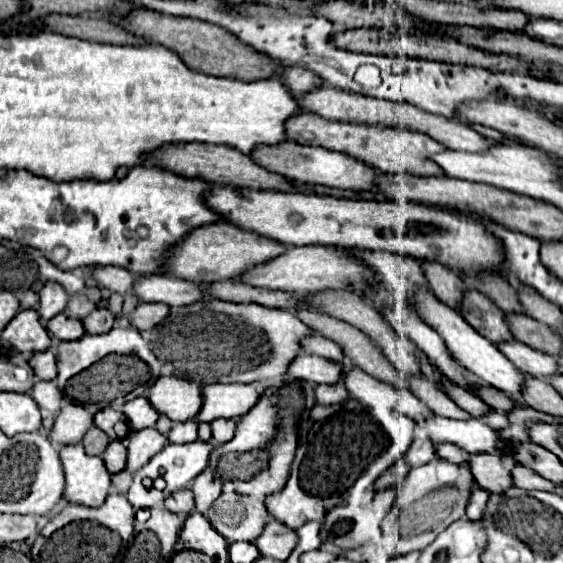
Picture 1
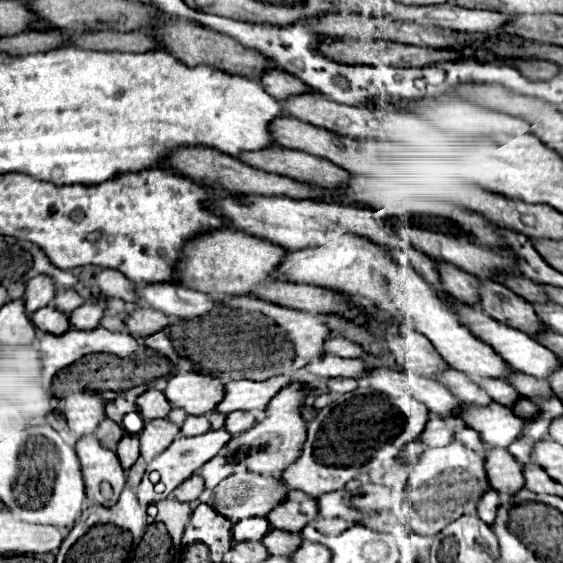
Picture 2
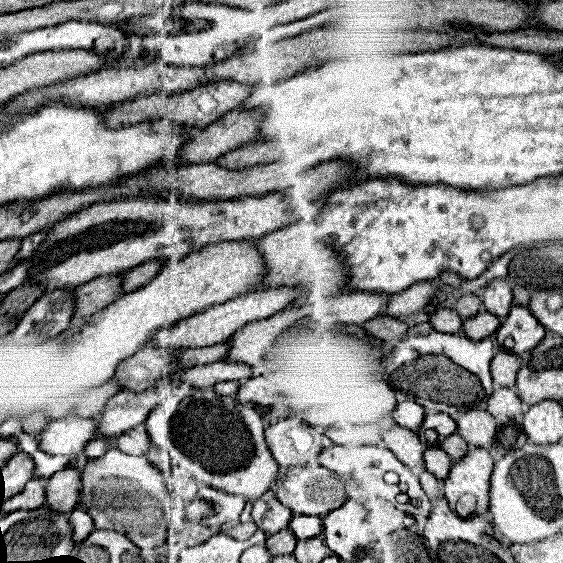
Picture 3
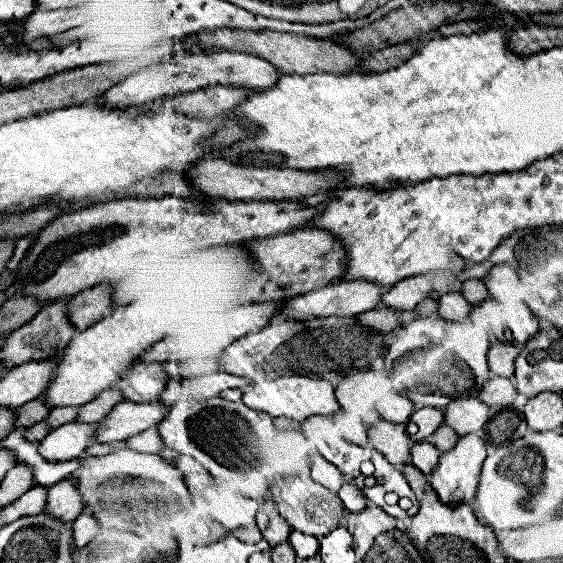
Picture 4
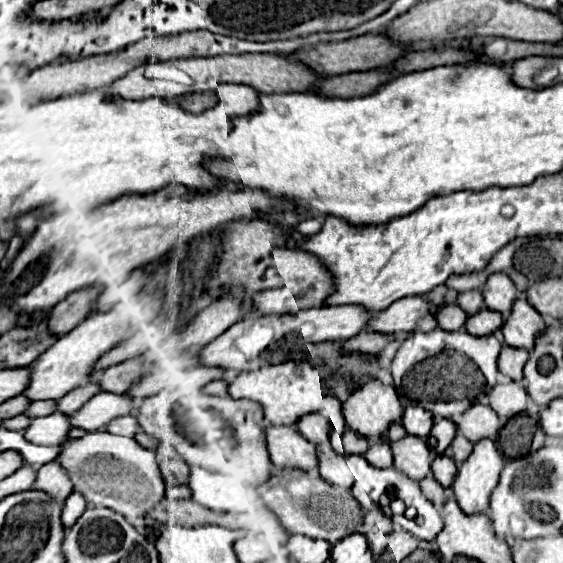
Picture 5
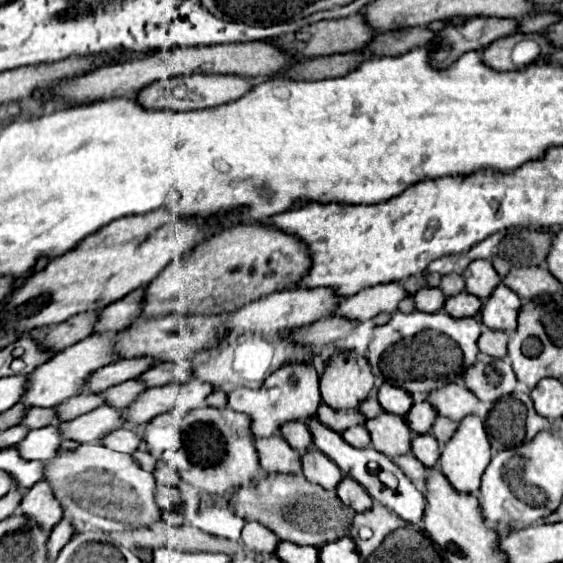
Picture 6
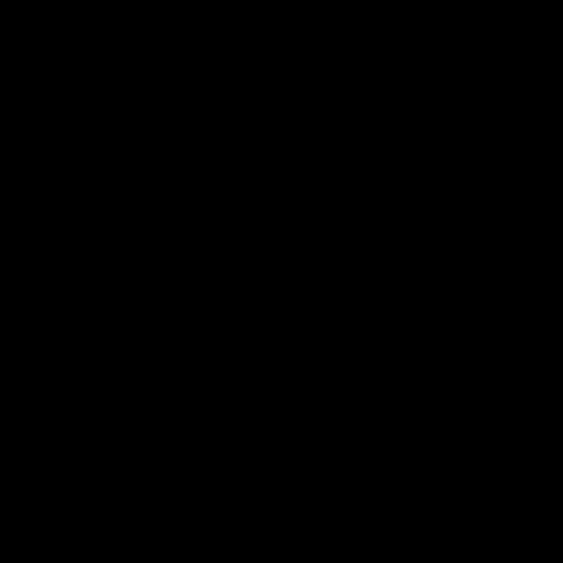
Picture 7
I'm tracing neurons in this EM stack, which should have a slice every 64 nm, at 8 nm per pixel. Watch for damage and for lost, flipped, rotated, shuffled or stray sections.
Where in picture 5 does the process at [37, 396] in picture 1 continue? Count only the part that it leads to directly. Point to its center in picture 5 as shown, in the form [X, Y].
[508, 399]

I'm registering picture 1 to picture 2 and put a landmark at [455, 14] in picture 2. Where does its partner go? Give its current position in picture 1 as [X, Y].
[463, 11]

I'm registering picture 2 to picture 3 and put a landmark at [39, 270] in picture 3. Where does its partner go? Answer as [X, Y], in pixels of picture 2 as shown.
[520, 271]

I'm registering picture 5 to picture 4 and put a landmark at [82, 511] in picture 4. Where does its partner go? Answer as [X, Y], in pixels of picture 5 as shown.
[76, 485]

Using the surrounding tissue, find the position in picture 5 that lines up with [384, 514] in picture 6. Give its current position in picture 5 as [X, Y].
[398, 533]

